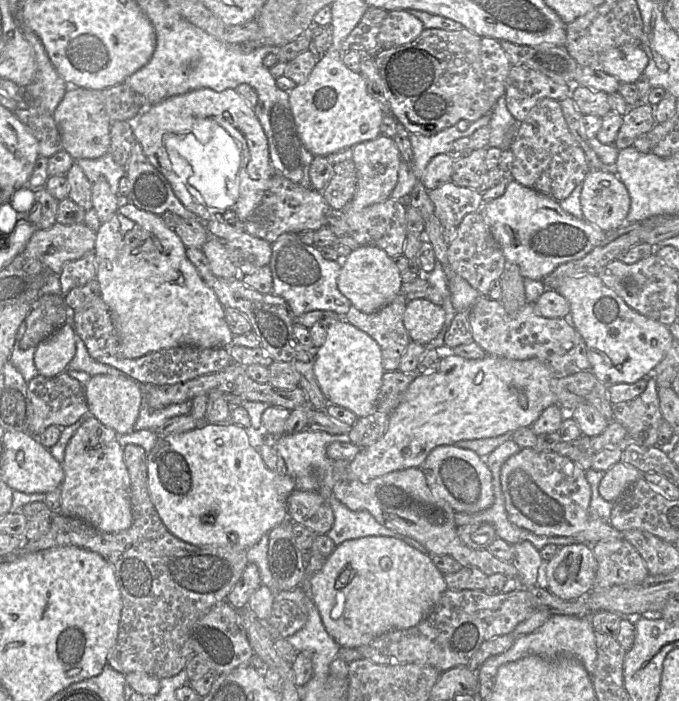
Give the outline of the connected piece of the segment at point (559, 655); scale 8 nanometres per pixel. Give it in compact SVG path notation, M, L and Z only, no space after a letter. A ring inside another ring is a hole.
M551 614L549 619L534 632L516 638L510 649L489 657L480 668L478 680L494 678L501 665L519 660L528 655L537 655L551 662L576 659L583 664L591 675L596 666L597 646L595 630L591 624L590 617Z

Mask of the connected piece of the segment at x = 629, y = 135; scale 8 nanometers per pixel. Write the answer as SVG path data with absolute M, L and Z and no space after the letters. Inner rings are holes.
M646 102L638 103L622 116L614 145L618 150L633 146L636 138L647 134L656 124L654 107Z

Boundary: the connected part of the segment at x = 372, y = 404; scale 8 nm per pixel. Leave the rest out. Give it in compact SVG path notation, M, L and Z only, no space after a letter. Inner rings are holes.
M346 320L329 325L325 343L316 349L313 370L329 403L350 410L357 418L377 411L377 398L385 370L380 346L364 331Z

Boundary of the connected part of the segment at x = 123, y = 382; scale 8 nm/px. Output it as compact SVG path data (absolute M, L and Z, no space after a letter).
M95 375L86 384L85 395L90 416L113 429L118 435L134 431L145 397L143 387L137 381L129 376Z

